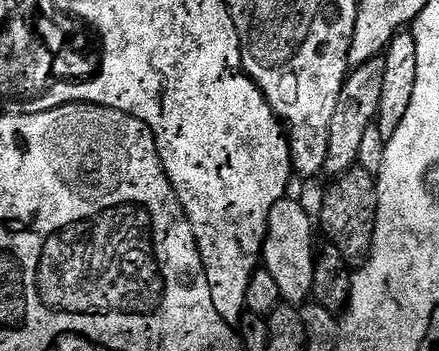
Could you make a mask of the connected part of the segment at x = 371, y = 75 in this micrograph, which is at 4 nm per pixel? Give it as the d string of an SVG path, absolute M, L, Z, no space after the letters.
M377 58L370 62L362 62L362 66L352 68L348 79L342 86L342 94L338 98L338 110L334 110L334 122L330 122L330 146L326 150L324 172L335 178L357 167L359 150L366 130L374 125L382 106L382 86L386 83L386 62Z

